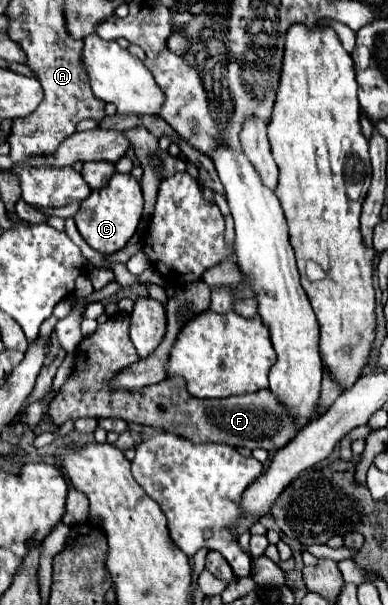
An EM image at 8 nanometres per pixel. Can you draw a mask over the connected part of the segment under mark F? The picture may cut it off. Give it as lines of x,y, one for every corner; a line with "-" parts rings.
119,311
97,327
97,331
85,337
75,349
73,373
61,385
57,397
49,405
49,415
55,427
63,425
67,419
81,417
119,417
127,423
149,425
175,435
181,435
193,443
225,443
231,447
247,449
267,449
277,451
285,447
297,433
297,427
289,413
277,403
269,389
261,389
251,395
237,395
225,399
199,399
185,391
181,377
167,377
165,381
143,387
143,389
123,389
113,387
111,379
139,359
131,339
129,339
129,313

